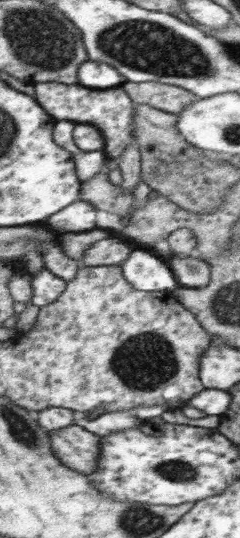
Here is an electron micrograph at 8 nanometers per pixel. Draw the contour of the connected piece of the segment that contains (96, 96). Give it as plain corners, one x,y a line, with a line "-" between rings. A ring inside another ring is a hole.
40,82
33,85
34,98
40,105
40,108
52,116
54,120
70,120
70,122
80,122
92,126
97,126
101,132
105,146
102,149
105,158
116,161
116,158
124,152
124,146
130,142
134,142
137,138
132,134
134,130
134,121
132,121
133,102
121,87
113,89
100,90
82,88
82,86
64,86
64,84
56,84
56,82

